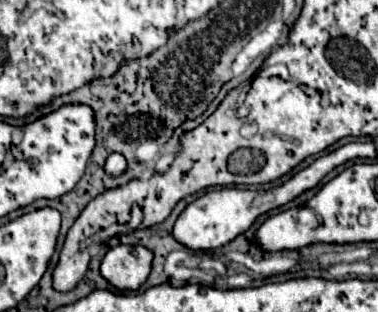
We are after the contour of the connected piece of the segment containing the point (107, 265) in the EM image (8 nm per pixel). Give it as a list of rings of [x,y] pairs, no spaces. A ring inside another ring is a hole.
[[[115,246],[111,248],[103,262],[101,274],[119,290],[137,290],[149,276],[153,262],[153,252],[145,246]]]

